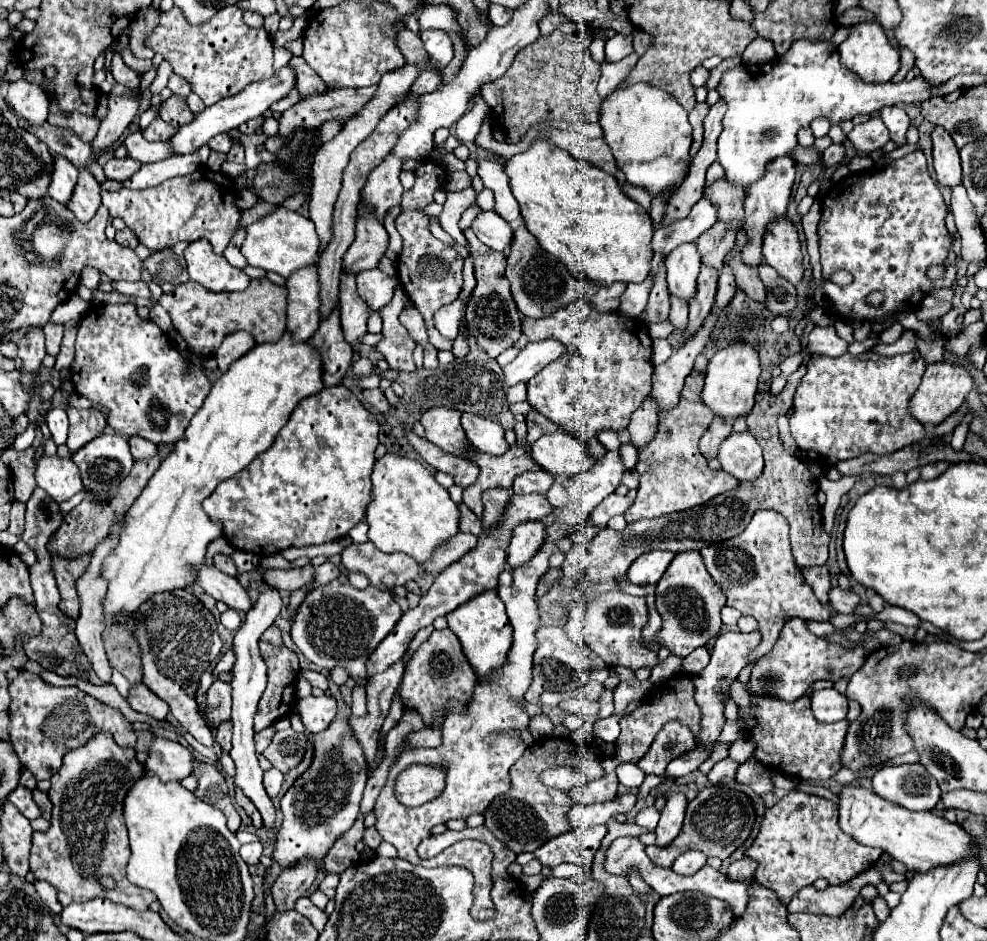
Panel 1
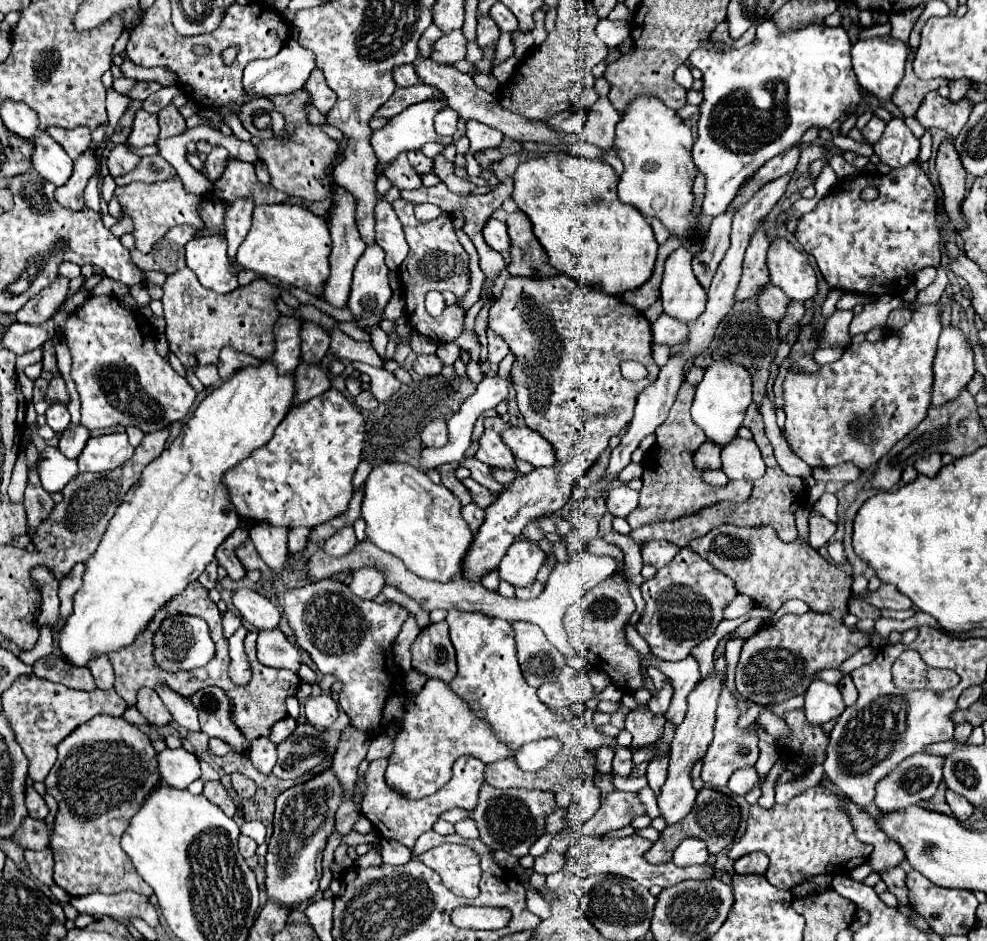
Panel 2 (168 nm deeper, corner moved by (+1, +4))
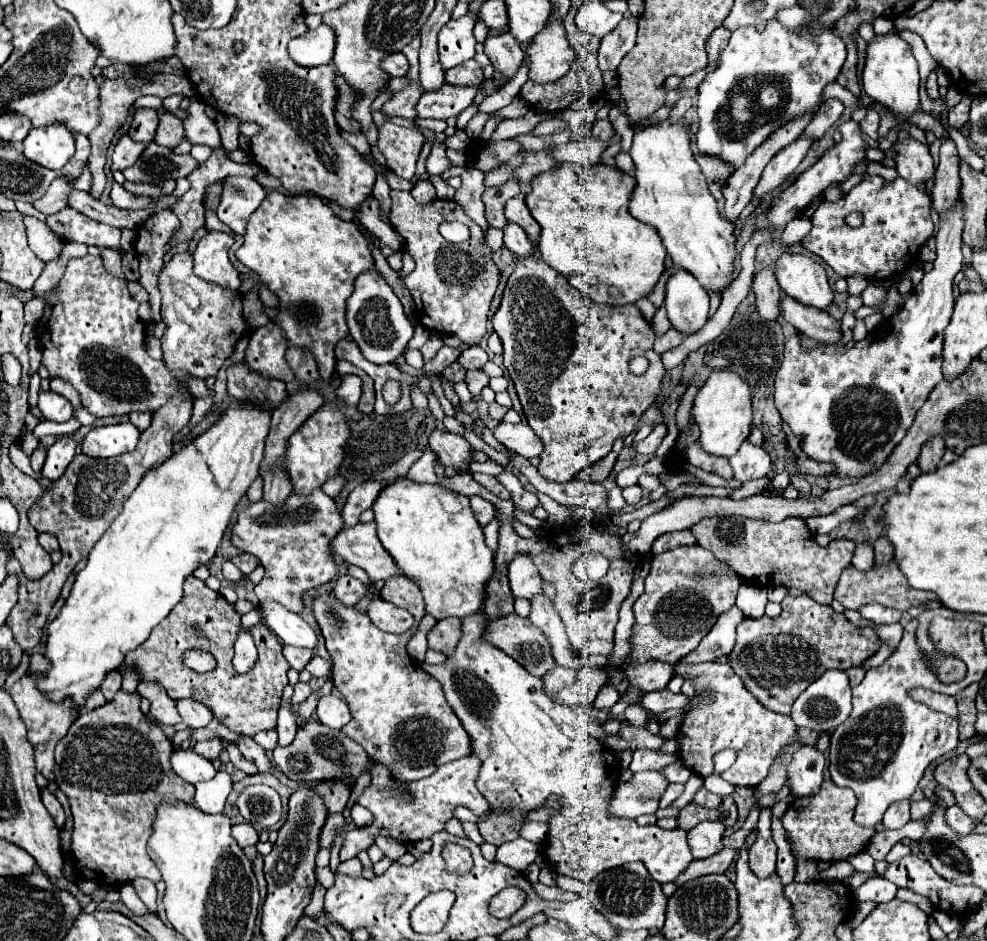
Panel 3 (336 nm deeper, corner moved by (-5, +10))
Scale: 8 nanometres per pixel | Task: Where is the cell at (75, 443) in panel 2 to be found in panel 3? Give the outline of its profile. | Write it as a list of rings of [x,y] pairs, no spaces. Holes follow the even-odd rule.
[[[70,435],[60,437],[58,443],[48,447],[48,457],[46,457],[42,475],[50,481],[56,481],[66,471],[68,463],[74,459],[76,447],[78,447],[78,441],[74,437],[70,437]]]

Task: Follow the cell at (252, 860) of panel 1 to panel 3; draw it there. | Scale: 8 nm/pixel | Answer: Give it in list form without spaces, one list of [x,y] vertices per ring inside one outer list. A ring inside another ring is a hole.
[[[250,823],[232,825],[232,835],[240,847],[250,847],[250,845],[258,843],[258,831]]]

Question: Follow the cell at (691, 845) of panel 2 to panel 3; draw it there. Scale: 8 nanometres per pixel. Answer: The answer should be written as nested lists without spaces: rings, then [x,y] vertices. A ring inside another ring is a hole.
[[[706,821],[698,823],[694,829],[688,831],[688,845],[694,855],[694,859],[704,859],[714,855],[722,849],[722,835],[724,825],[718,821]]]

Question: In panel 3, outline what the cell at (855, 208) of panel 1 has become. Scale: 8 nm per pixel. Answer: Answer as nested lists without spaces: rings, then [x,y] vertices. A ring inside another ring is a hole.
[[[866,175],[862,183],[852,187],[836,203],[822,201],[812,213],[812,231],[802,239],[802,245],[822,257],[838,277],[864,275],[870,281],[890,281],[904,273],[920,255],[922,245],[934,235],[934,223],[930,219],[932,201],[922,183],[906,183],[896,177],[882,185],[880,175]],[[850,213],[862,215],[860,227],[850,227],[844,219]]]

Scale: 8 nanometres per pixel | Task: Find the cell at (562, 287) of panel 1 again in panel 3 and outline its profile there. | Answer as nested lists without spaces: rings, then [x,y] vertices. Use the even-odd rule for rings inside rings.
[[[524,193],[512,197],[512,199],[506,203],[504,215],[506,215],[508,221],[520,225],[520,227],[526,231],[526,235],[530,237],[530,241],[532,241],[532,245],[534,245],[530,257],[538,257],[538,255],[540,255],[540,253],[538,253],[540,227],[538,227],[538,223],[534,223],[534,217],[530,215],[530,211],[528,211],[528,207],[526,207],[526,203],[524,203]]]

